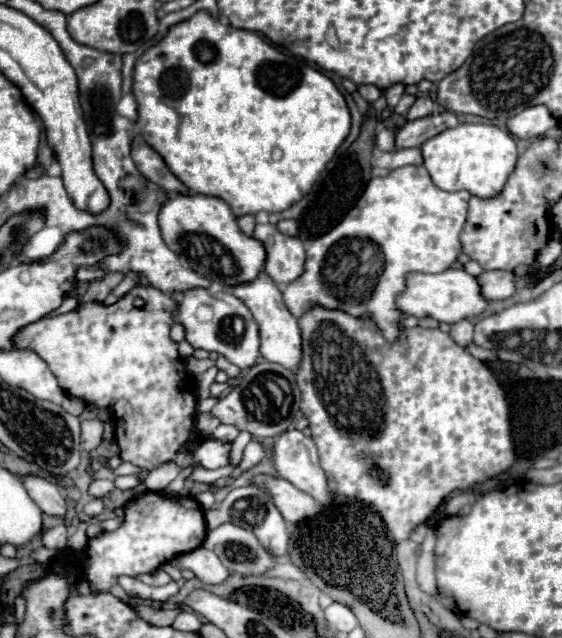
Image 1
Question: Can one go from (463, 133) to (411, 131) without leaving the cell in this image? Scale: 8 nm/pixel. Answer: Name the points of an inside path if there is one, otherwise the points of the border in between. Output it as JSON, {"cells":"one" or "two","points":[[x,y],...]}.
{"cells":"two","points":[[420,147],[426,140],[434,138],[434,136],[448,128],[455,128],[463,121]]}

